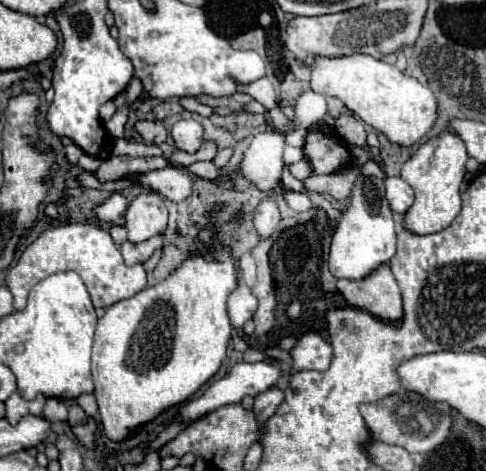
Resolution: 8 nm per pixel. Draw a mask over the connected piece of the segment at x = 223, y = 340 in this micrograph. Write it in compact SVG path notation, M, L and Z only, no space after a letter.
M217 226L201 228L195 240L205 244L205 248L197 250L195 256L187 256L183 264L159 284L109 306L105 316L99 318L91 372L99 404L99 420L109 440L117 442L127 438L129 432L133 432L139 424L149 422L163 410L191 398L219 370L221 362L225 360L231 336L227 296L237 288L237 268L231 256L231 248L213 242L217 240L217 236Z

